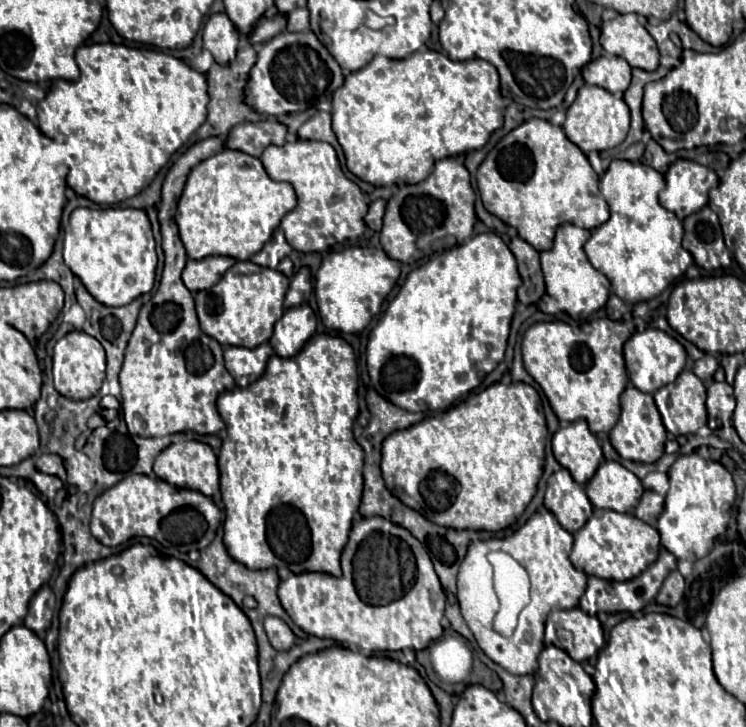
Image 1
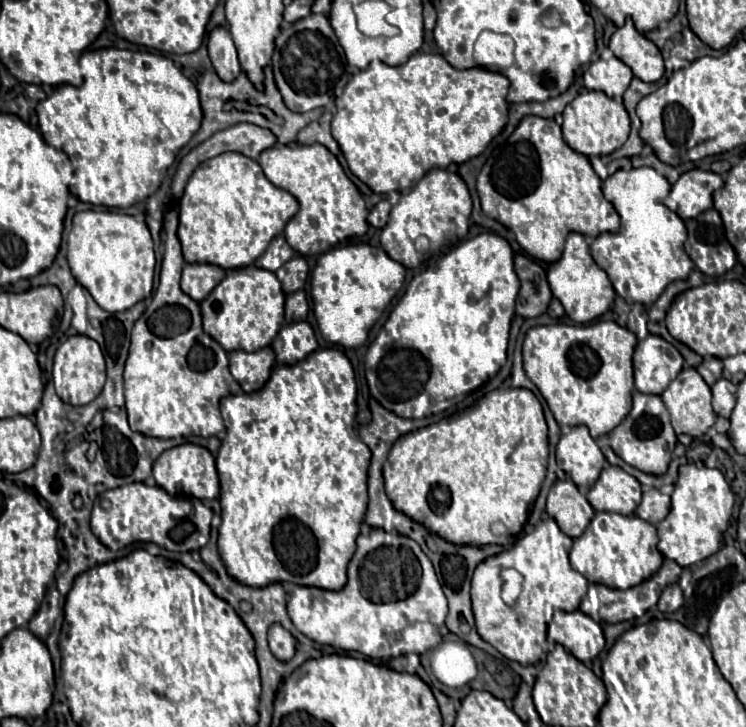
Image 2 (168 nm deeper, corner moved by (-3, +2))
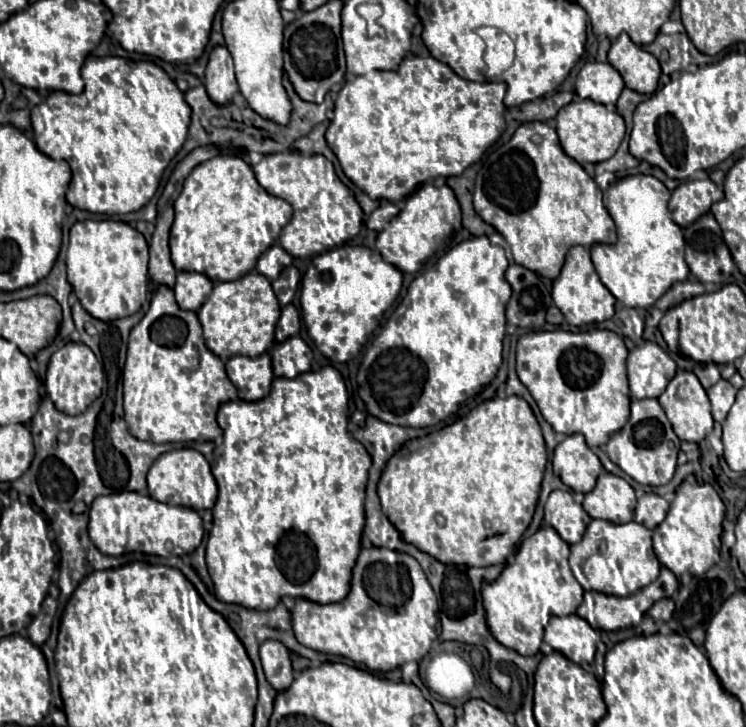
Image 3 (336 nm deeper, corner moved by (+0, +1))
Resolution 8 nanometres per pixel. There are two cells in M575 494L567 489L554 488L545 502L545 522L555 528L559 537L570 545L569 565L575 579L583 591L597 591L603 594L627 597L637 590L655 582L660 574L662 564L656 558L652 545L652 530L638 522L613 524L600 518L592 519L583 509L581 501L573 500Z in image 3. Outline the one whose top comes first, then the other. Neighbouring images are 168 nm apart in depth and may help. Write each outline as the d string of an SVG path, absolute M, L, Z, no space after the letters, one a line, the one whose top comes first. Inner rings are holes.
M554 488L545 502L545 522L555 528L567 544L576 544L583 539L592 518L585 512L581 501L573 500L575 494L567 489Z
M594 518L587 525L583 539L570 545L569 565L575 579L579 581L583 591L597 591L603 594L627 597L637 590L655 582L660 574L662 564L656 558L652 545L652 530L638 522L613 524L608 520Z

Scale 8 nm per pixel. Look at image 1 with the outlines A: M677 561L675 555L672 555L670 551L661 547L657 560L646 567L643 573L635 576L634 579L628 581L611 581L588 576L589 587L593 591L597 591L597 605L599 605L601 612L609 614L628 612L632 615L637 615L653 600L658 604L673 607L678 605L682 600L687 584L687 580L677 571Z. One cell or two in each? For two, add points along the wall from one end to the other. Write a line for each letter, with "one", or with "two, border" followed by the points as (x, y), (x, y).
A: two, border (676, 568), (662, 581), (655, 599)

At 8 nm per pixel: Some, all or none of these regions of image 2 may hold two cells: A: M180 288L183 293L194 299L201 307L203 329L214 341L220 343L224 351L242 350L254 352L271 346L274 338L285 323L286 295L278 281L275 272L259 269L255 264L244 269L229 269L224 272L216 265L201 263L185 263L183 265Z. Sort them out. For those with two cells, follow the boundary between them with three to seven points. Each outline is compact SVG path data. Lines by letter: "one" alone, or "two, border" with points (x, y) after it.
A: two, border (226, 272), (213, 288), (200, 303)

